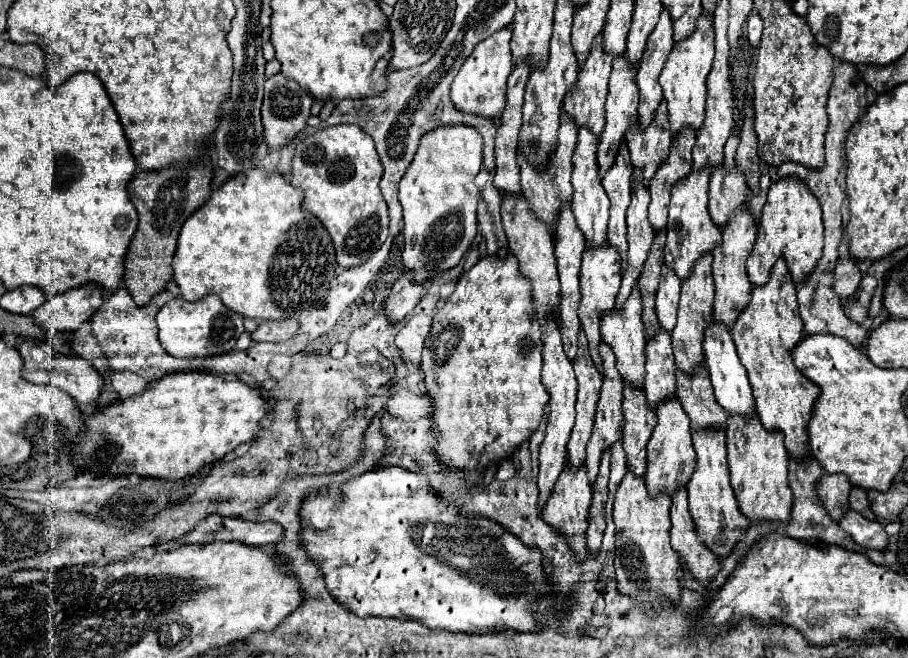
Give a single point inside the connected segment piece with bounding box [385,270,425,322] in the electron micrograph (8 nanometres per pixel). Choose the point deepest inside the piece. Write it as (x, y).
(406, 293)

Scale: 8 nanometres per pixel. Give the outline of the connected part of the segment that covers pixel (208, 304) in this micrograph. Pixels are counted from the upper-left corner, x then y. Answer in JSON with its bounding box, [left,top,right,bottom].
[155,294,243,358]

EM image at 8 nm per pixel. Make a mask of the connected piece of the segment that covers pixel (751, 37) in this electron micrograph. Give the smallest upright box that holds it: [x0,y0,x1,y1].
[747,12,763,46]

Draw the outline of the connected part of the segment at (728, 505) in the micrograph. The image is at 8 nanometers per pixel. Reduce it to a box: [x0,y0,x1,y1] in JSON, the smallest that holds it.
[687,428,749,556]

